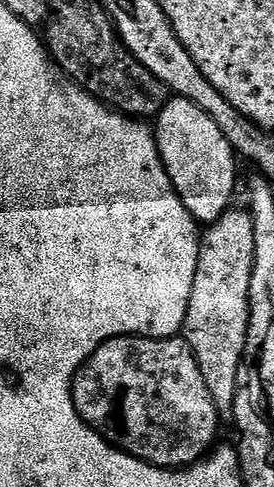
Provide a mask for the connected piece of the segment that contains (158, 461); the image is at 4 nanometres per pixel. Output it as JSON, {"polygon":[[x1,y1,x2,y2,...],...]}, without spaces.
{"polygon":[[131,336,108,340,80,367,72,389,76,412,91,428,97,430,110,445,144,460,150,466,159,466,165,470,193,466,205,458,219,441,220,415,212,400,212,392,208,392,208,384,204,384,204,372,200,372,200,364,196,364,196,356,185,337]]}

